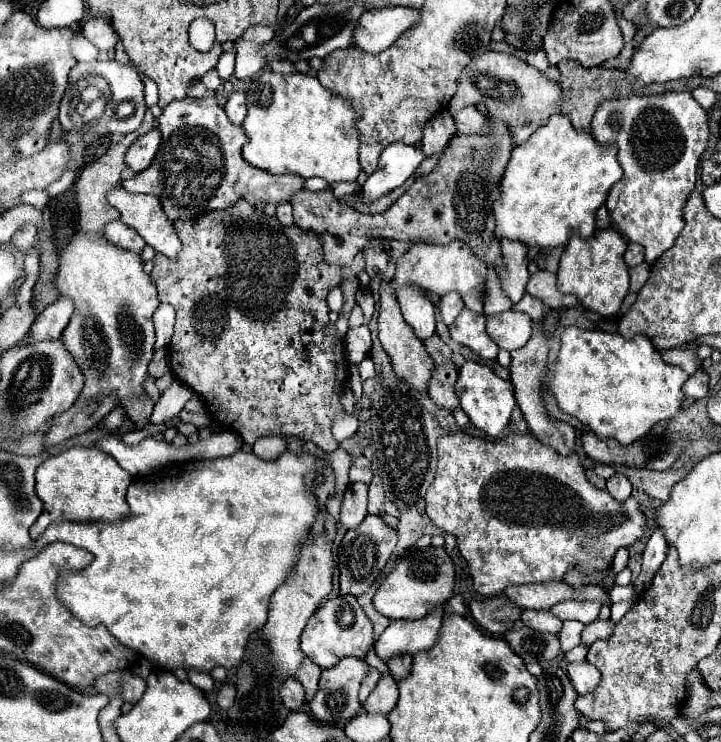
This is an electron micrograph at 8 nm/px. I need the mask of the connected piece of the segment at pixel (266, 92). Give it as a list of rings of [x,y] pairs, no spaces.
[[[264,71],[258,79],[252,81],[248,93],[248,115],[242,123],[244,133],[248,135],[248,143],[242,149],[242,157],[258,169],[264,169],[274,175],[298,175],[298,177],[322,177],[330,187],[338,181],[356,181],[360,173],[358,163],[358,129],[356,129],[356,115],[352,105],[342,99],[340,95],[322,87],[316,77],[302,75],[302,73],[274,73]]]

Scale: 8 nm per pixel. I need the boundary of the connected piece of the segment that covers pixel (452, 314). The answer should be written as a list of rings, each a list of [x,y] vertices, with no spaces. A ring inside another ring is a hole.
[[[448,293],[448,295],[444,295],[442,299],[440,299],[440,303],[438,303],[438,309],[440,309],[440,317],[442,317],[442,321],[450,327],[452,323],[454,323],[454,319],[458,317],[458,313],[462,311],[462,297],[458,295],[458,293]]]

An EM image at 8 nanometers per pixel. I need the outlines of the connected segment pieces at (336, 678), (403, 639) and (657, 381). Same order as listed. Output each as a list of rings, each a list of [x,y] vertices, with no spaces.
[[[346,657],[346,659],[340,659],[334,667],[322,671],[322,677],[320,677],[320,687],[314,695],[314,699],[310,701],[310,709],[314,713],[314,717],[322,723],[334,723],[334,725],[342,725],[346,721],[350,721],[358,709],[360,709],[360,701],[358,701],[358,687],[362,683],[362,679],[370,673],[370,665],[362,659],[354,659],[354,657]]]
[[[442,607],[422,619],[396,619],[384,629],[380,639],[374,643],[374,651],[382,661],[390,661],[392,657],[398,657],[402,653],[426,651],[436,643],[440,627]]]
[[[566,327],[566,331],[562,333],[562,347],[558,351],[556,365],[550,373],[548,387],[552,389],[552,395],[564,413],[578,417],[598,437],[612,437],[618,443],[628,445],[640,439],[654,423],[668,421],[678,415],[684,401],[682,385],[686,379],[688,375],[680,367],[662,361],[660,353],[654,349],[646,335],[624,339],[618,333]]]

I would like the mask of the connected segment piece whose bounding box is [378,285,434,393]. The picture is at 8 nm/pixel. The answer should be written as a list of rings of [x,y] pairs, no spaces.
[[[384,285],[380,289],[380,313],[378,313],[378,335],[382,341],[384,351],[388,353],[392,367],[396,371],[396,375],[400,379],[404,379],[408,385],[412,385],[416,391],[426,391],[428,389],[428,381],[434,369],[434,361],[430,359],[428,351],[424,349],[424,343],[414,335],[414,331],[410,331],[410,327],[406,327],[406,321],[400,315],[400,307],[396,303],[396,297],[392,295],[390,285]]]

